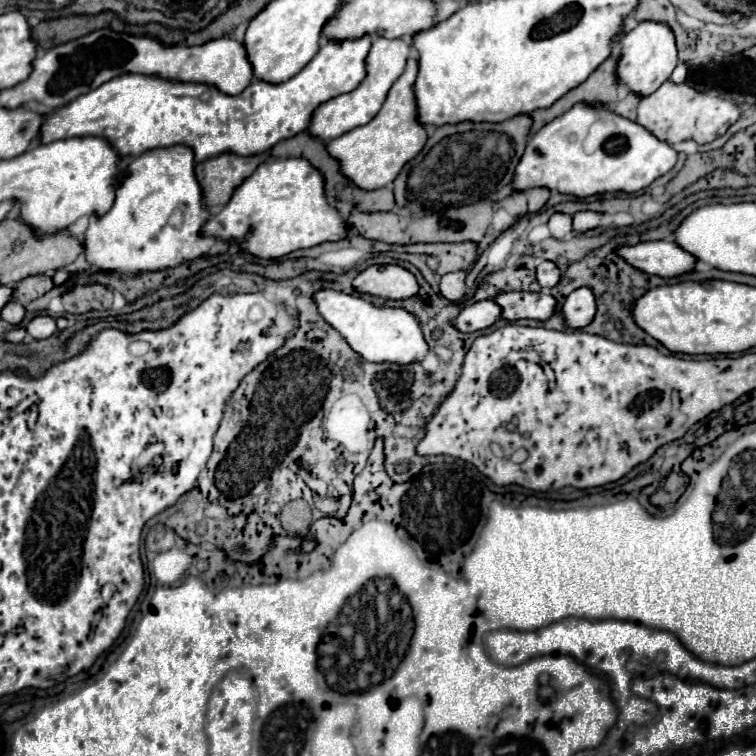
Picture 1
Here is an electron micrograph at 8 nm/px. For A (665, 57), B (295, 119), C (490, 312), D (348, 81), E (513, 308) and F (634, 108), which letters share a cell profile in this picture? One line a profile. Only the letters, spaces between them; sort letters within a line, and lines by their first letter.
A
B D
C
E
F

